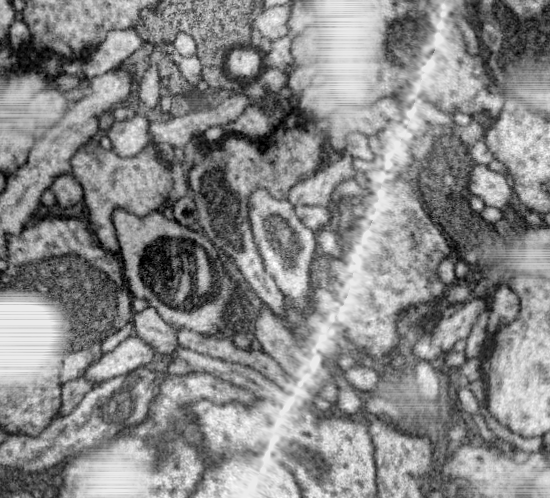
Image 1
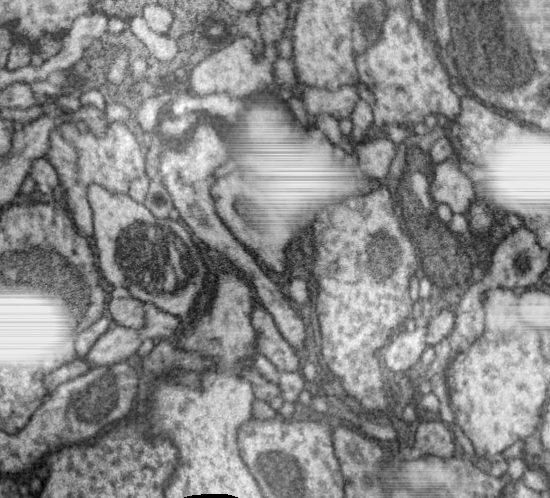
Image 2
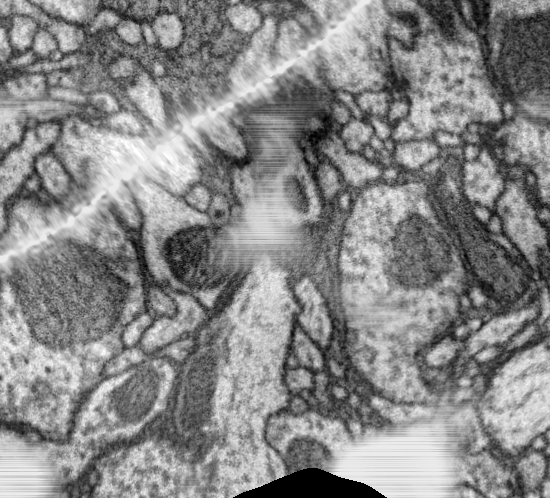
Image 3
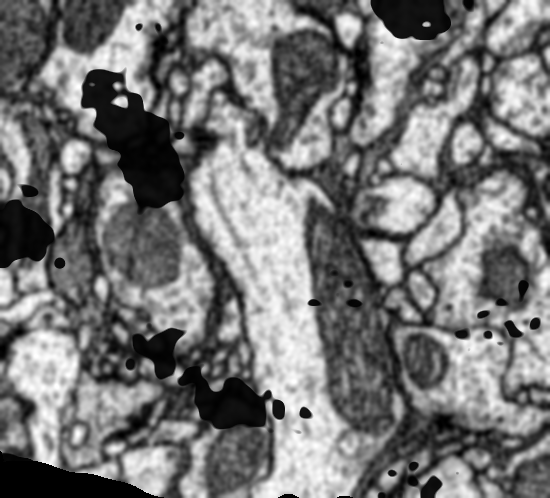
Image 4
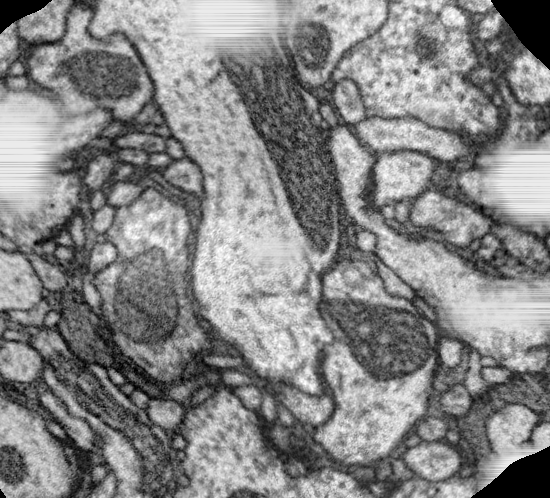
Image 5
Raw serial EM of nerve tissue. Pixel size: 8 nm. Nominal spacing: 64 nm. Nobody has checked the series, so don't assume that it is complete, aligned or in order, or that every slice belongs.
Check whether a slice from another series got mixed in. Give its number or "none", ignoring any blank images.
none

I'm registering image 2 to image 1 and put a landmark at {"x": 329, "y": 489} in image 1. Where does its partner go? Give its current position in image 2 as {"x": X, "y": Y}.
{"x": 292, "y": 493}

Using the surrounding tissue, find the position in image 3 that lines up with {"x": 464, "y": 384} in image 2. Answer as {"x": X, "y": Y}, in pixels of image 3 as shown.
{"x": 509, "y": 380}

